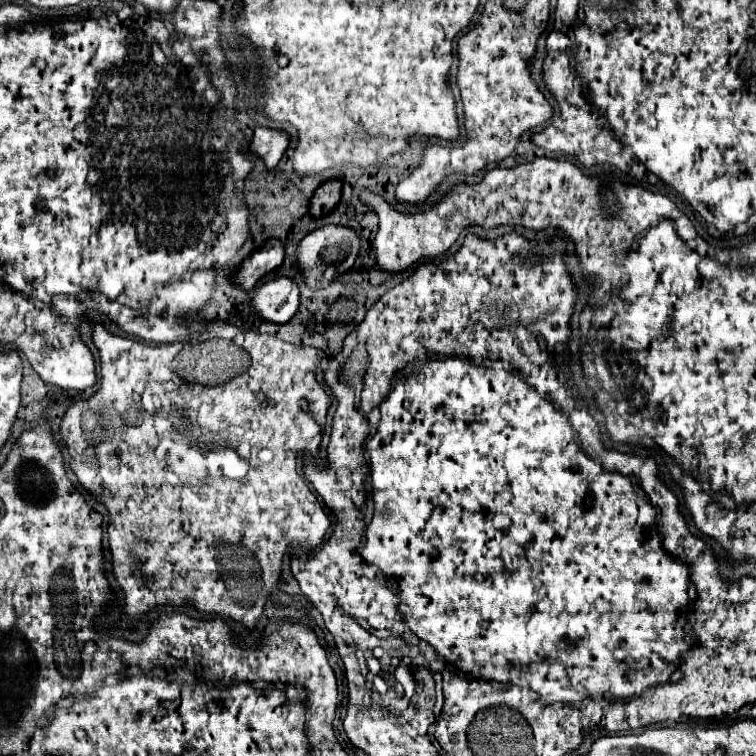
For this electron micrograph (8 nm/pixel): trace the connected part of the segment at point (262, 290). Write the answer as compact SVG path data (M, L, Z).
M286 276L274 278L254 292L252 306L264 320L284 324L296 314L300 306L298 284Z

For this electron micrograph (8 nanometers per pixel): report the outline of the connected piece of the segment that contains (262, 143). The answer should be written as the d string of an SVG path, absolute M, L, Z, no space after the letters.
M256 128L254 138L250 142L250 150L256 152L268 170L276 168L280 158L284 156L288 148L290 136L284 130L272 130L272 128Z

